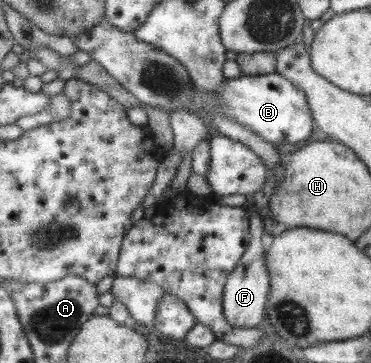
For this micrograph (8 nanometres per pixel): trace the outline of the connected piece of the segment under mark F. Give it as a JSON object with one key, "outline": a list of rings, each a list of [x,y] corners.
{"outline":[[[246,205],[249,217],[249,242],[240,256],[236,267],[227,275],[221,299],[224,321],[232,327],[256,328],[265,312],[265,303],[269,290],[269,277],[264,267],[263,255],[267,246],[260,216],[254,211],[254,205]]]}

